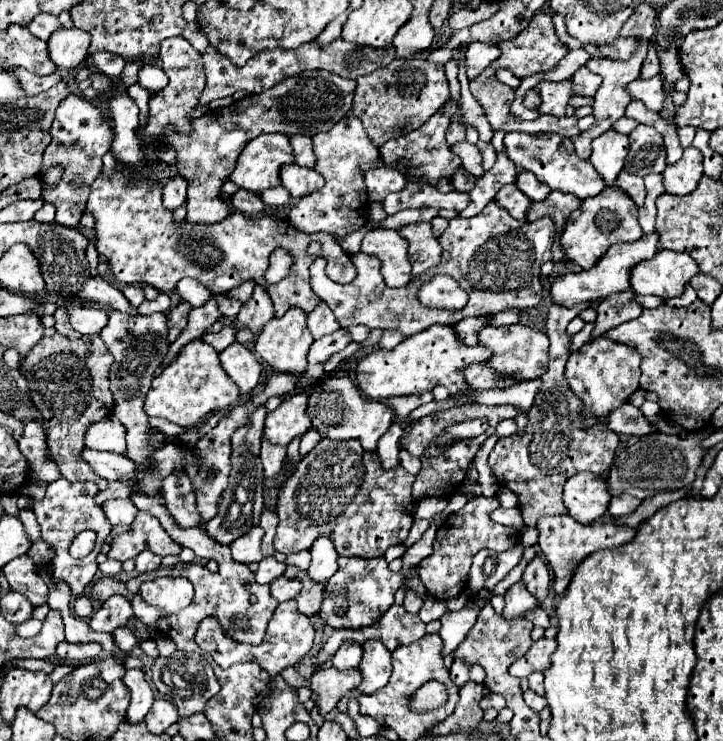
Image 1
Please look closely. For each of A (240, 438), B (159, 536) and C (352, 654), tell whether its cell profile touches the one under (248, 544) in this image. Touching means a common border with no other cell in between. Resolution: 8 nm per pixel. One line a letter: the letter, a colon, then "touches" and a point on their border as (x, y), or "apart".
A: touches (244, 533)
B: apart
C: apart

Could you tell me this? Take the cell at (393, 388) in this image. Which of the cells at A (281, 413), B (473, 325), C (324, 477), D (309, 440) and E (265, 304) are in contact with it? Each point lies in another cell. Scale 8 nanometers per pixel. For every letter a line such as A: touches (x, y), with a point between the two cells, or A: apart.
A: apart
B: touches (460, 340)
C: apart
D: apart
E: apart

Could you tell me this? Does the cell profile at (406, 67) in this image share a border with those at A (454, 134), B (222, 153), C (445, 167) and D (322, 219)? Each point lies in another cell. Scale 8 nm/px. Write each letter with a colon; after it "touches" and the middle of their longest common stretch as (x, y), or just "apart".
A: apart
B: touches (353, 96)
C: touches (414, 129)
D: touches (364, 129)

